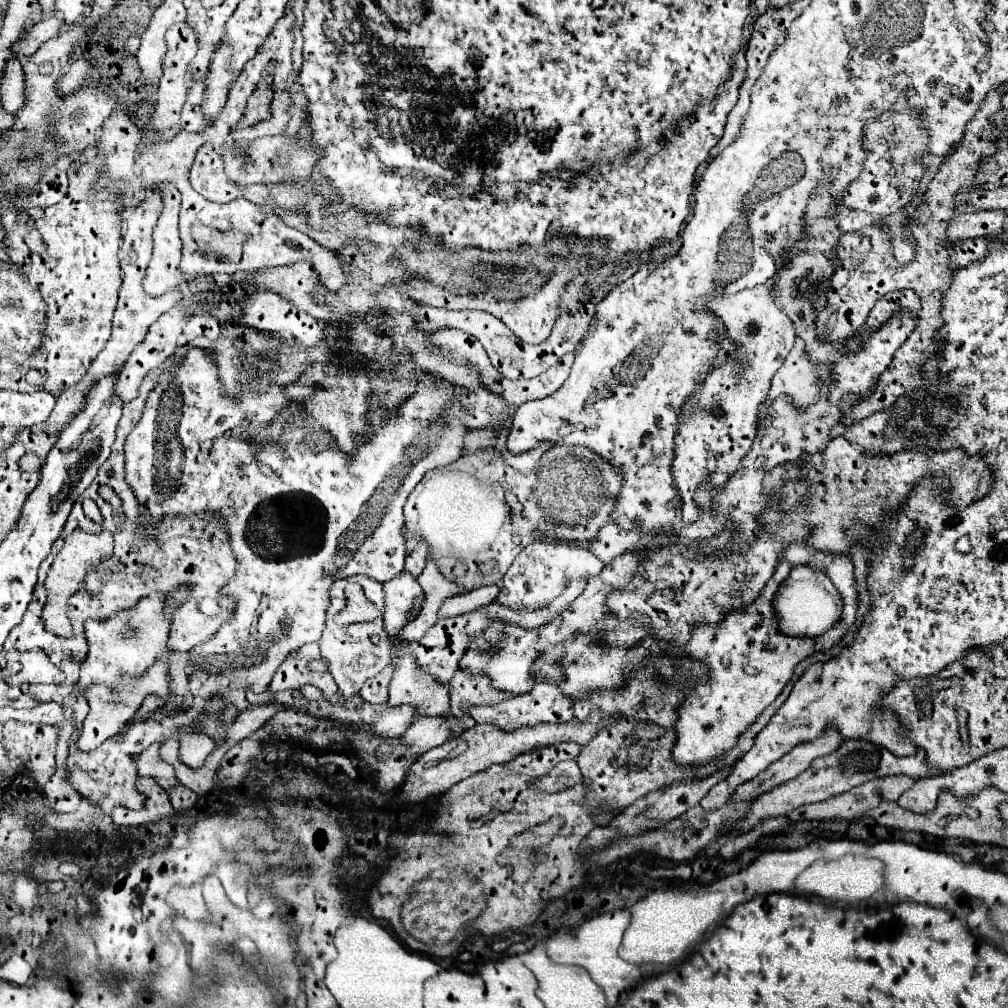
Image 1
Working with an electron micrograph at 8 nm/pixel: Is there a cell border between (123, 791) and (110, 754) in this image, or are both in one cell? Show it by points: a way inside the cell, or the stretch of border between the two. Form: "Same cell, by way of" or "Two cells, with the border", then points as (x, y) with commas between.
Same cell, by way of (128, 786), (124, 760)

